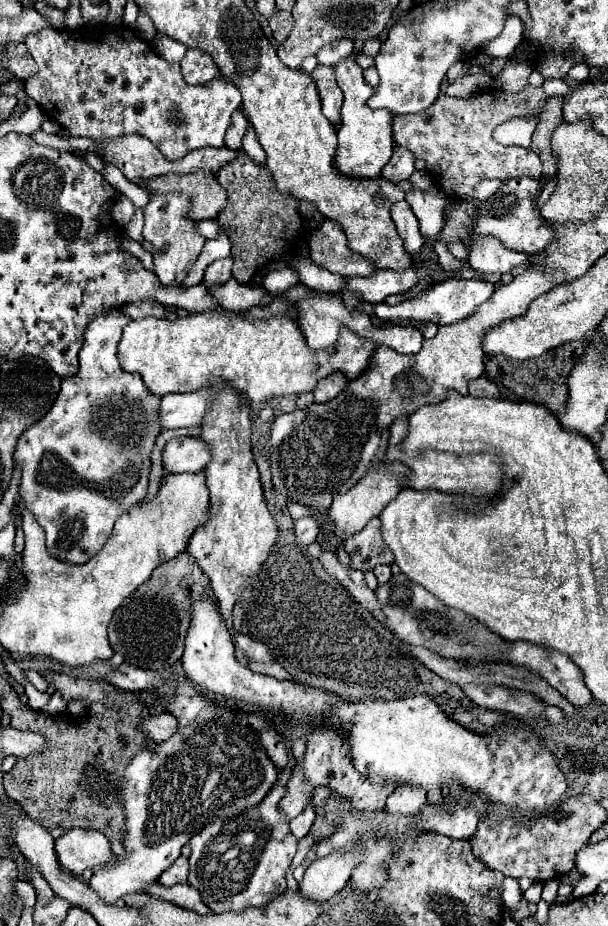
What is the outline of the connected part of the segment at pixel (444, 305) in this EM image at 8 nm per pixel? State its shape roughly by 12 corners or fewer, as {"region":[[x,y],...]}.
{"region":[[448,278],[414,300],[376,304],[382,320],[452,324],[484,304],[494,284]]}

